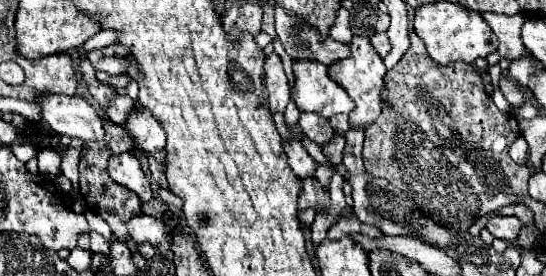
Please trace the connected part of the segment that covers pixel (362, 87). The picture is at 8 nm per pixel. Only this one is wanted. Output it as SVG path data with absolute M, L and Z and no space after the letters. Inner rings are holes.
M353 37L353 41L351 41L351 55L347 59L335 61L331 65L331 77L335 77L339 81L339 85L343 85L343 89L351 95L351 99L357 105L353 109L353 113L349 115L349 125L353 129L367 127L381 115L381 91L385 89L385 81L383 81L385 65L383 65L383 59L373 49L373 45L369 43L369 39Z

